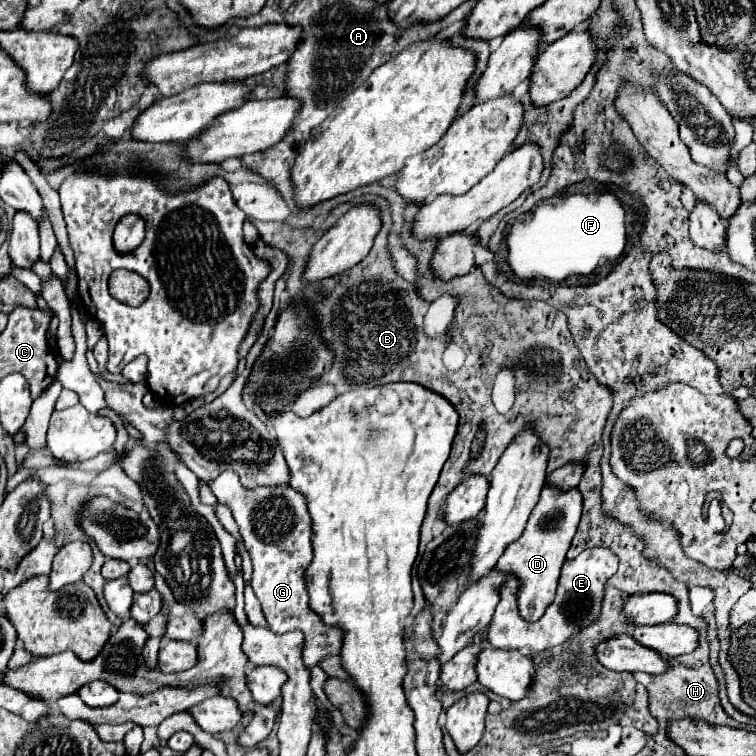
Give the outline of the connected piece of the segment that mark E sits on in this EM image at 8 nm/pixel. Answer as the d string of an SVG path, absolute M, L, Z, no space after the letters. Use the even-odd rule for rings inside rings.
M603 547L585 549L573 561L565 561L555 601L547 607L545 615L535 623L521 619L521 615L517 611L517 597L515 597L517 581L515 579L505 581L499 587L501 601L499 601L495 615L485 633L487 643L497 649L517 649L523 653L539 653L539 651L551 649L555 645L561 645L565 639L569 639L571 635L581 631L585 625L591 625L599 617L605 583L617 571L617 563L619 561L617 561L615 553L611 553L609 549L603 549ZM503 597L507 597L507 599L503 601Z

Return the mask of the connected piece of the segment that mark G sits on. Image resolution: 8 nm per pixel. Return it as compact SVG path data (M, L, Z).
M233 471L221 473L215 481L209 483L209 487L219 503L231 507L233 517L239 525L239 533L253 563L251 587L261 603L269 629L275 633L287 633L295 629L303 631L303 663L307 667L317 665L327 655L337 655L341 649L341 631L337 627L327 627L321 617L309 609L307 603L309 595L303 575L313 559L313 533L305 497L287 485L257 485L253 489L247 489L241 485L237 473Z

